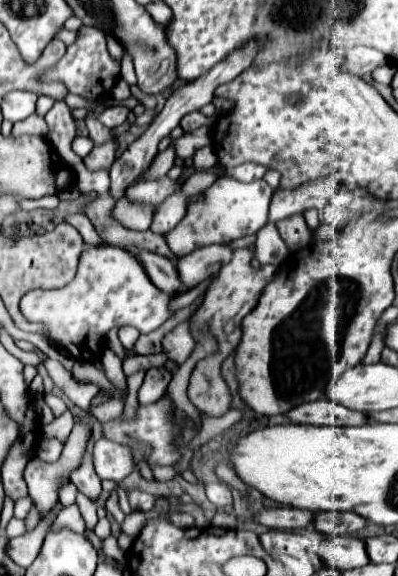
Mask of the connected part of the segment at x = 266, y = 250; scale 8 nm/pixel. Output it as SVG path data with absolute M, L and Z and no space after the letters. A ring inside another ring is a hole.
M266 224L258 234L256 234L256 258L260 264L274 264L280 266L288 258L290 250L286 242L280 238L278 228Z

